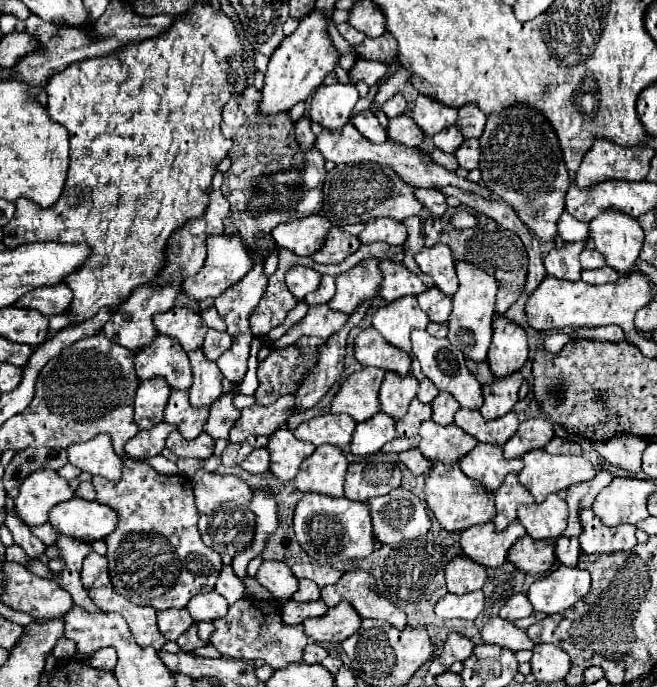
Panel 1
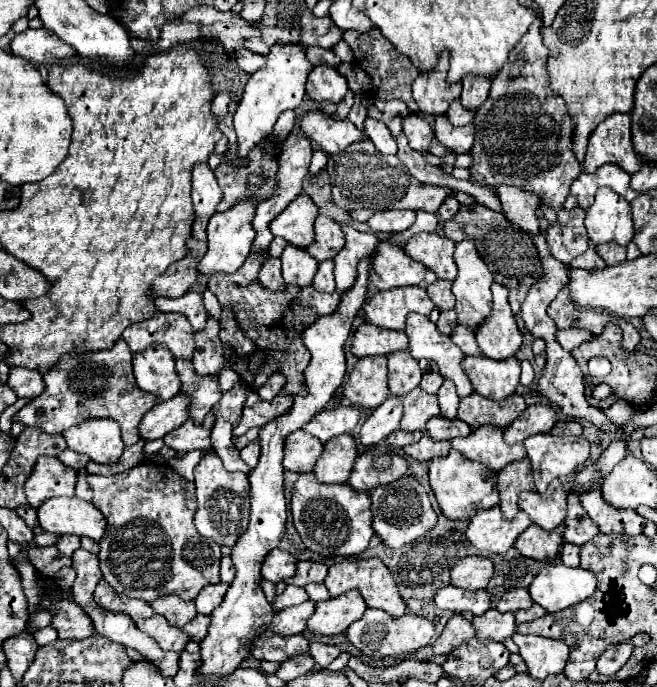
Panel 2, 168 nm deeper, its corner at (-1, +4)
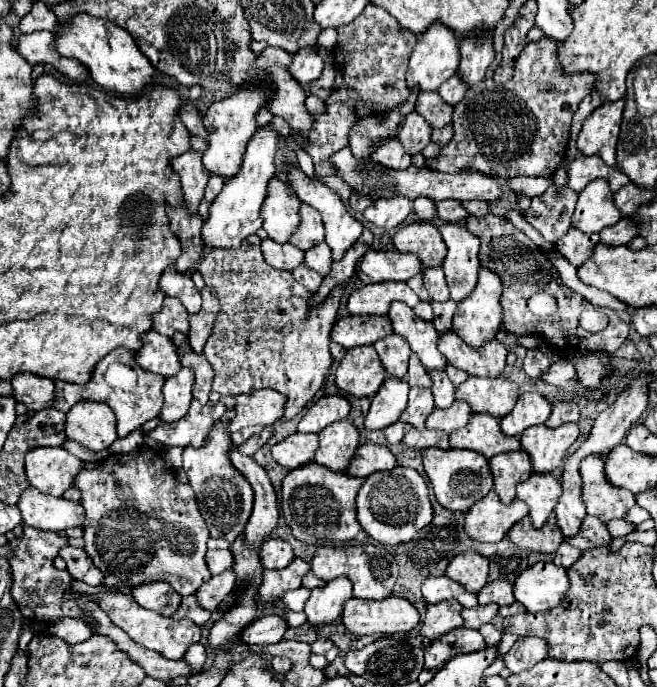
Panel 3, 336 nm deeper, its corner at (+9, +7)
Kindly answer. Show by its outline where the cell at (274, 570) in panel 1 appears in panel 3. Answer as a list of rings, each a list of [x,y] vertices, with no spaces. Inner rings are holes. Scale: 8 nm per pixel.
[[[264,539],[262,543],[262,549],[260,549],[260,559],[262,559],[262,565],[264,569],[282,569],[286,565],[292,563],[294,559],[294,553],[292,553],[292,547],[290,543],[282,541],[282,539]]]

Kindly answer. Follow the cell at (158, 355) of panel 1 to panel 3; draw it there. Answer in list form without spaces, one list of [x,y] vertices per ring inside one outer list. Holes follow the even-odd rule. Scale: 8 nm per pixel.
[[[166,297],[162,309],[152,315],[152,329],[166,337],[172,337],[176,331],[186,335],[188,333],[188,313],[184,305],[174,297]]]

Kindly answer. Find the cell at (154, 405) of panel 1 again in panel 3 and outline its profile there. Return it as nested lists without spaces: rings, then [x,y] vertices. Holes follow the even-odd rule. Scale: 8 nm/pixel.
[[[156,331],[146,333],[142,339],[144,345],[134,353],[136,365],[140,365],[144,371],[162,375],[164,379],[174,377],[180,371],[180,361],[178,353],[174,353],[172,341]]]

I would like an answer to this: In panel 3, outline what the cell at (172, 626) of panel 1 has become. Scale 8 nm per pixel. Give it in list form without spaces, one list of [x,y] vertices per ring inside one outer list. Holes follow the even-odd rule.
[[[164,581],[132,589],[132,595],[140,607],[156,611],[164,617],[172,617],[182,601],[182,597],[178,597],[178,593],[174,593],[174,589],[170,589],[170,585],[166,585]]]

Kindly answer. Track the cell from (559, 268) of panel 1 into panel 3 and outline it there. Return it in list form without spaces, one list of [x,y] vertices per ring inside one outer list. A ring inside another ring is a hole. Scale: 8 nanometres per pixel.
[[[550,185],[540,197],[532,199],[532,207],[526,211],[526,221],[552,245],[556,245],[568,231],[570,219],[576,209],[578,193],[570,187]]]

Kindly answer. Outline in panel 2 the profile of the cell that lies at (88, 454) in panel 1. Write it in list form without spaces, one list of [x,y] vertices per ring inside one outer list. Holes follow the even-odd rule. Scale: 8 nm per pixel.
[[[92,418],[84,424],[76,424],[64,432],[68,448],[90,456],[94,462],[112,464],[118,462],[124,450],[124,442],[120,438],[120,426],[116,420],[108,418]]]

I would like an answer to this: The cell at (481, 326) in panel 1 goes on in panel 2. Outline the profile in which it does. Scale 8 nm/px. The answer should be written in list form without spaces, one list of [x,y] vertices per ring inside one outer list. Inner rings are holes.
[[[472,240],[456,242],[454,260],[458,264],[458,276],[456,276],[454,284],[452,284],[452,292],[456,296],[458,322],[466,324],[470,328],[478,328],[484,322],[484,318],[490,314],[490,310],[492,310],[492,292],[490,292],[490,286],[494,282],[494,276],[488,270],[488,266],[482,262],[482,258],[478,256],[478,250],[472,244]]]

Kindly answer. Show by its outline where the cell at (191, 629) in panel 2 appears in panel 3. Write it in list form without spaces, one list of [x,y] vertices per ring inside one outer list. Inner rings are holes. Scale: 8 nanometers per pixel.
[[[190,595],[190,597],[182,599],[182,605],[178,607],[178,613],[174,615],[174,619],[190,619],[190,621],[194,621],[194,623],[198,623],[202,627],[210,619],[210,613],[202,611],[196,597]]]

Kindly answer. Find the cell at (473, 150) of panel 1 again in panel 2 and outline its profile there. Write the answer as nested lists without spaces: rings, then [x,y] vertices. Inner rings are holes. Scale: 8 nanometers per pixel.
[[[436,116],[434,118],[434,132],[440,144],[444,144],[446,148],[454,150],[456,154],[468,154],[472,144],[474,144],[474,128],[472,124],[466,126],[452,126],[448,116]]]

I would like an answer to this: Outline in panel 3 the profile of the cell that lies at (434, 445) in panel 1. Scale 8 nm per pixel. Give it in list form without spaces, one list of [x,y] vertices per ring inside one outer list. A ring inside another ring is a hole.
[[[454,403],[450,405],[450,409],[434,409],[426,419],[426,427],[452,433],[456,429],[466,427],[468,419],[470,419],[470,409],[464,403]]]

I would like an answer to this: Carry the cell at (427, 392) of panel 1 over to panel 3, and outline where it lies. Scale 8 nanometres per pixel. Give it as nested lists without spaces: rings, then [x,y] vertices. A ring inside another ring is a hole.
[[[414,353],[410,355],[410,369],[408,369],[406,381],[408,381],[412,387],[432,387],[432,379],[430,379],[426,367],[418,361],[418,357],[416,357]]]

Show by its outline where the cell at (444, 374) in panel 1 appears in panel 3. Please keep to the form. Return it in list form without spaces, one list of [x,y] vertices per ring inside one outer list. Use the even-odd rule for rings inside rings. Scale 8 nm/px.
[[[398,301],[390,305],[388,317],[392,321],[394,333],[408,341],[410,349],[418,355],[418,359],[428,371],[446,369],[446,359],[442,357],[442,353],[438,353],[438,347],[436,347],[440,335],[430,321],[420,319],[408,305]]]

